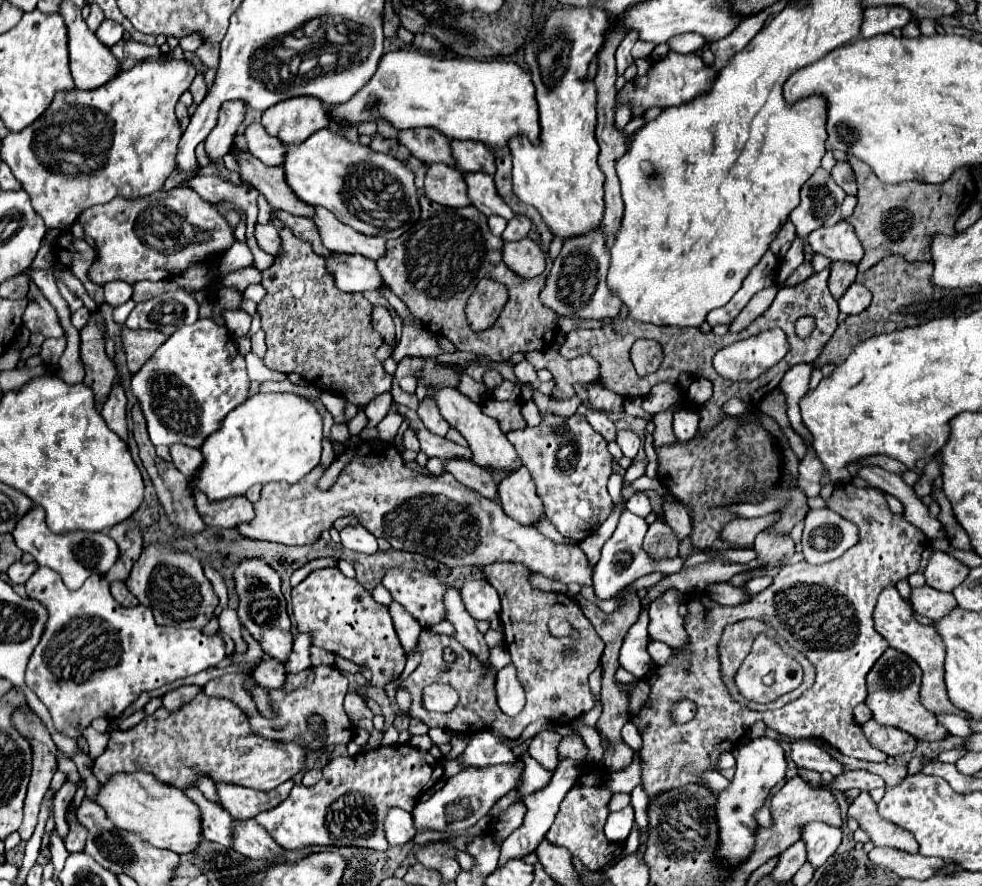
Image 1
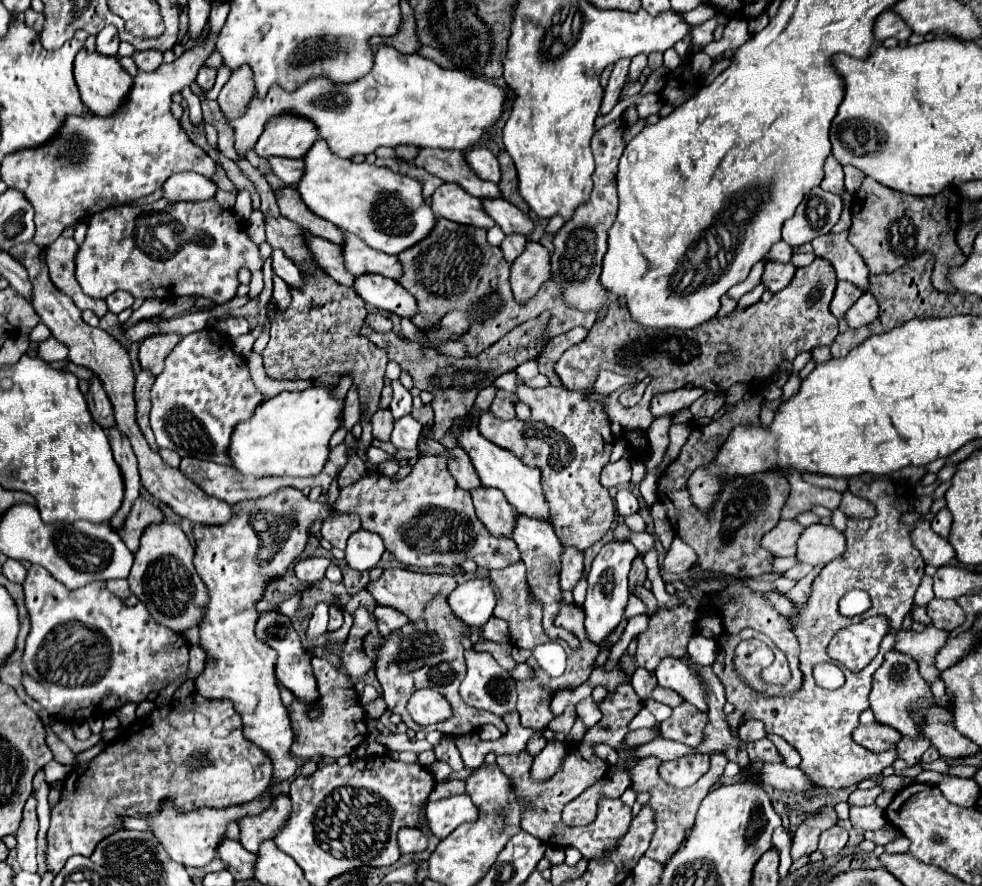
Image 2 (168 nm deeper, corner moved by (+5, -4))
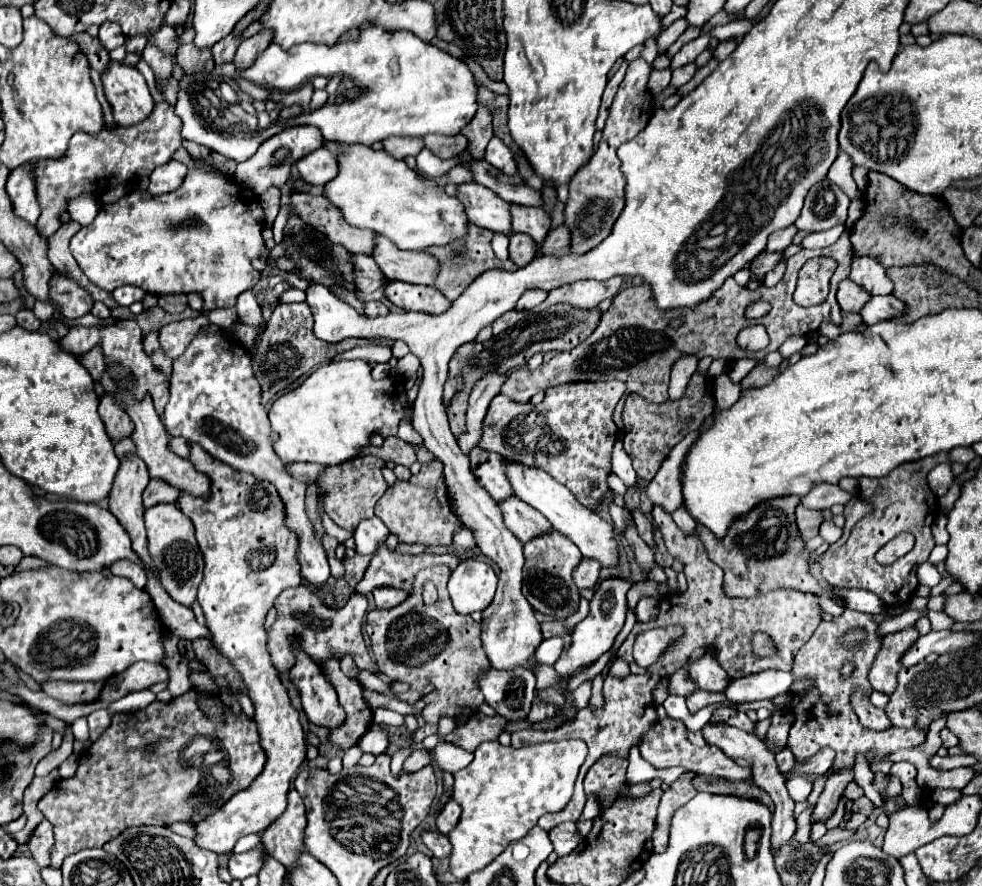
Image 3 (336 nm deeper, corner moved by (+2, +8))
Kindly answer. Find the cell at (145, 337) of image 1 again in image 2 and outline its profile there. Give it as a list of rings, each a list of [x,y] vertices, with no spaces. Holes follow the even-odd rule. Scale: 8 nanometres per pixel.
[[[154,334],[148,336],[140,346],[140,364],[148,368],[152,374],[160,374],[164,370],[166,356],[174,350],[174,346],[182,340],[180,334]]]

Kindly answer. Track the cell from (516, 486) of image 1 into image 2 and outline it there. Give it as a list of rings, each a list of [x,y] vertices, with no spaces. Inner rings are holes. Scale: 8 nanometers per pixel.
[[[518,516],[516,522],[518,524],[516,524],[516,532],[512,538],[520,550],[520,560],[526,564],[528,594],[532,600],[538,600],[542,604],[544,628],[550,632],[554,628],[554,618],[558,616],[558,610],[562,604],[562,588],[560,588],[558,574],[560,574],[560,556],[564,552],[564,546],[548,522],[530,520],[526,516]]]

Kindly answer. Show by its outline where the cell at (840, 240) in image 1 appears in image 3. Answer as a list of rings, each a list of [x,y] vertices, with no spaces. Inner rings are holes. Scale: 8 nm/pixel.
[[[853,256],[851,258],[849,278],[855,284],[863,286],[869,294],[891,294],[893,292],[893,282],[887,278],[885,268],[869,256],[865,256],[865,258]]]

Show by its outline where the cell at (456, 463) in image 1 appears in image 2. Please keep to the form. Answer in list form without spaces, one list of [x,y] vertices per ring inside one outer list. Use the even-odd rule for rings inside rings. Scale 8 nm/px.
[[[478,488],[472,492],[476,514],[492,536],[512,538],[518,512],[508,504],[504,494],[496,488]]]

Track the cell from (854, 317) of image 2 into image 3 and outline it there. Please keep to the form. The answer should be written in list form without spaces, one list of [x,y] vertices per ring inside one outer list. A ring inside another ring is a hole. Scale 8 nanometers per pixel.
[[[871,296],[865,304],[865,308],[861,308],[861,318],[865,324],[877,324],[883,322],[887,318],[899,316],[903,312],[903,302],[897,300],[895,296]]]

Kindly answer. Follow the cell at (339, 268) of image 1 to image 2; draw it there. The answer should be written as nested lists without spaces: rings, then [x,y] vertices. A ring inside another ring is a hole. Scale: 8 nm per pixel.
[[[378,274],[360,276],[356,278],[354,288],[362,300],[370,302],[378,310],[392,312],[400,318],[412,318],[418,312],[416,298],[394,280],[388,280],[386,276],[378,276]]]

